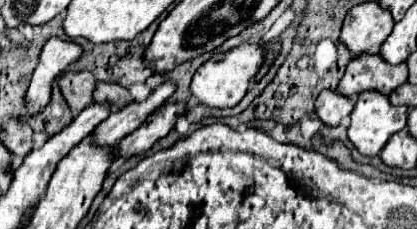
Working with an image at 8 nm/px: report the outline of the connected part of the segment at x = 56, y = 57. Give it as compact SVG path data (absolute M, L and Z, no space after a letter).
M51 37L41 51L39 65L33 73L31 85L25 95L25 107L29 113L41 113L51 101L53 81L79 57L83 55L83 47L75 41L65 41L59 37Z

